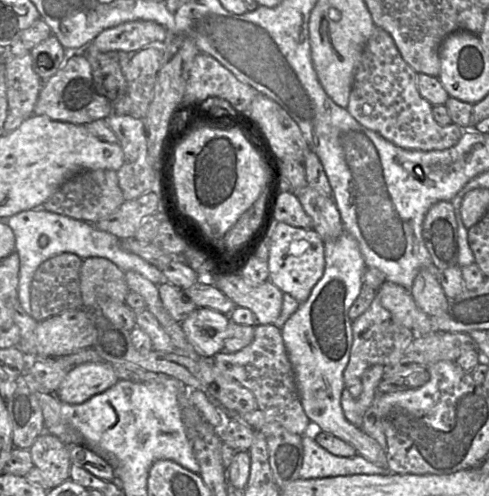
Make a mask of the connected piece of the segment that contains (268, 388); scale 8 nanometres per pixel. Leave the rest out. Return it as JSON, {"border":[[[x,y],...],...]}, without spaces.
{"border":[[[257,324],[254,327],[254,338],[248,346],[235,353],[220,352],[212,358],[212,361],[225,376],[238,382],[253,394],[257,402],[257,410],[271,417],[291,433],[302,435],[308,431],[310,420],[302,407],[293,368],[288,359],[282,333],[279,328],[273,324]]]}

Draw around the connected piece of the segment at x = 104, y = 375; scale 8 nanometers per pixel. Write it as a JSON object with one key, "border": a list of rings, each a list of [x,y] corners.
{"border":[[[87,362],[69,370],[56,392],[64,403],[81,404],[112,387],[118,380],[112,364]]]}

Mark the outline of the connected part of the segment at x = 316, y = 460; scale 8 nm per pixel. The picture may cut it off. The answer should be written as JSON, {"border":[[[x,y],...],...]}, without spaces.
{"border":[[[313,433],[302,435],[303,461],[299,478],[315,479],[354,474],[393,474],[386,467],[379,467],[356,454],[340,457],[321,447],[313,438]]]}

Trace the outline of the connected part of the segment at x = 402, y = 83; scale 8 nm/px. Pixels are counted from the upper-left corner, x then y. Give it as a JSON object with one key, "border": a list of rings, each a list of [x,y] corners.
{"border":[[[374,24],[362,51],[346,109],[362,126],[401,148],[431,151],[455,146],[463,129],[453,122],[441,126],[435,121],[433,106],[420,95],[416,78],[417,73],[404,61],[391,35]]]}

